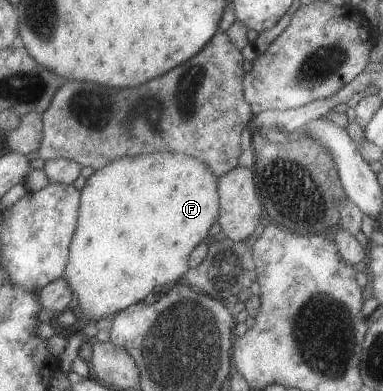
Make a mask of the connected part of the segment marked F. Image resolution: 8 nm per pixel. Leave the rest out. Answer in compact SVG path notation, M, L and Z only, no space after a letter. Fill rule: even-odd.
M168 151L126 156L94 170L79 192L76 227L63 272L77 316L86 321L113 317L126 307L143 301L157 285L181 281L189 269L188 255L198 243L209 240L208 229L218 220L216 181L217 177L202 161Z

